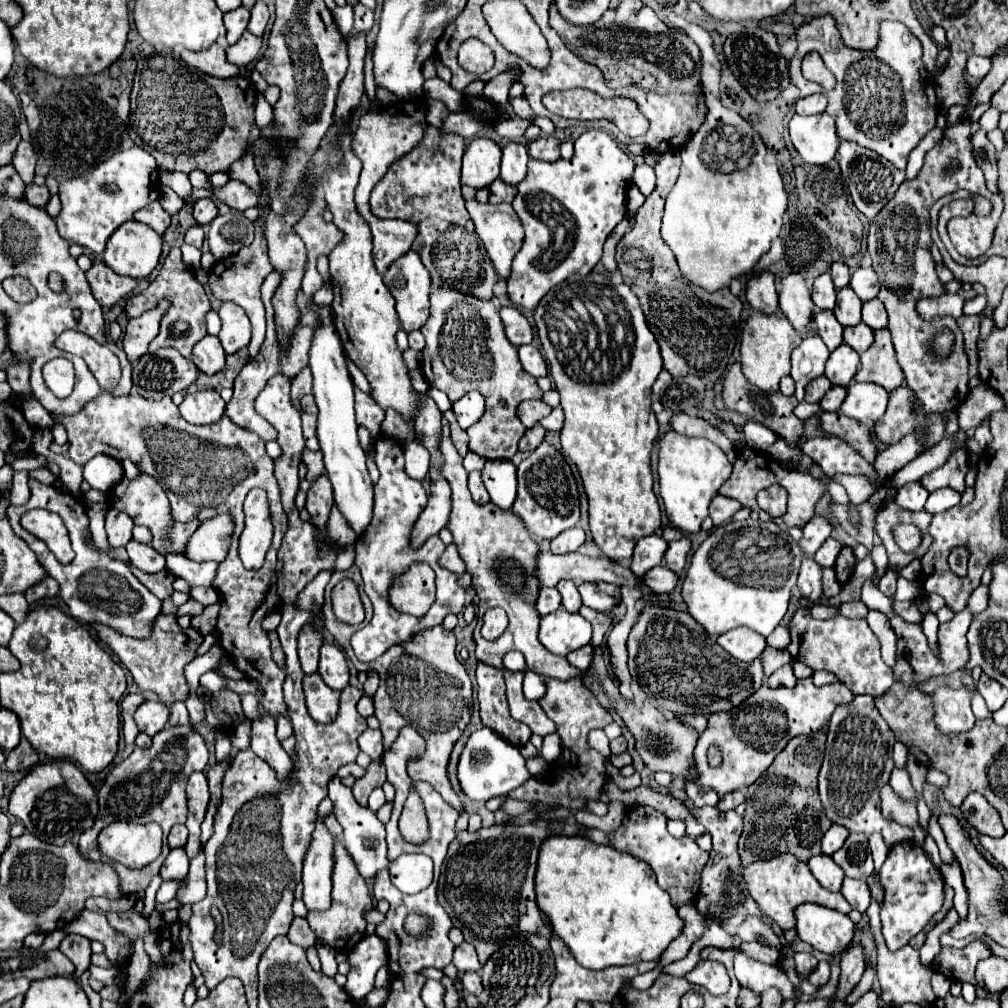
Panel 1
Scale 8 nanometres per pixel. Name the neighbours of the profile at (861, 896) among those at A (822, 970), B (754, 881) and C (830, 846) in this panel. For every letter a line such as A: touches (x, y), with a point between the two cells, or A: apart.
A: apart
B: touches (845, 899)
C: apart

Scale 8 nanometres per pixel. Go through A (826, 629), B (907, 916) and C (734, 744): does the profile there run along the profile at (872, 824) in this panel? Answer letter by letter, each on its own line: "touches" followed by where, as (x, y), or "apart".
A: touches (865, 694)
B: touches (900, 842)
C: touches (839, 705)

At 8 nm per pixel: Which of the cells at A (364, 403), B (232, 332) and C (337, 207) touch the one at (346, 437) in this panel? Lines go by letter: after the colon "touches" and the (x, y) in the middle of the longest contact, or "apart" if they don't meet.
A: touches (354, 407)
B: apart
C: touches (339, 338)

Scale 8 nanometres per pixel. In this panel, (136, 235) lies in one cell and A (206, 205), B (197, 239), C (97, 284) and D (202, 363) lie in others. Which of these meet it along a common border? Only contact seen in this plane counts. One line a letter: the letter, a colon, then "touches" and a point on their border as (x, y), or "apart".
A: apart
B: apart
C: touches (115, 271)
D: apart

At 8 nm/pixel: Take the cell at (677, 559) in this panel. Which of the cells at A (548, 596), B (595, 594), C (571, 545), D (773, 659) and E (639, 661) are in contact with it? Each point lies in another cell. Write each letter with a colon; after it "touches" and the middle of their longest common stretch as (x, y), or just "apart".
A: apart
B: apart
C: apart
D: apart
E: apart

